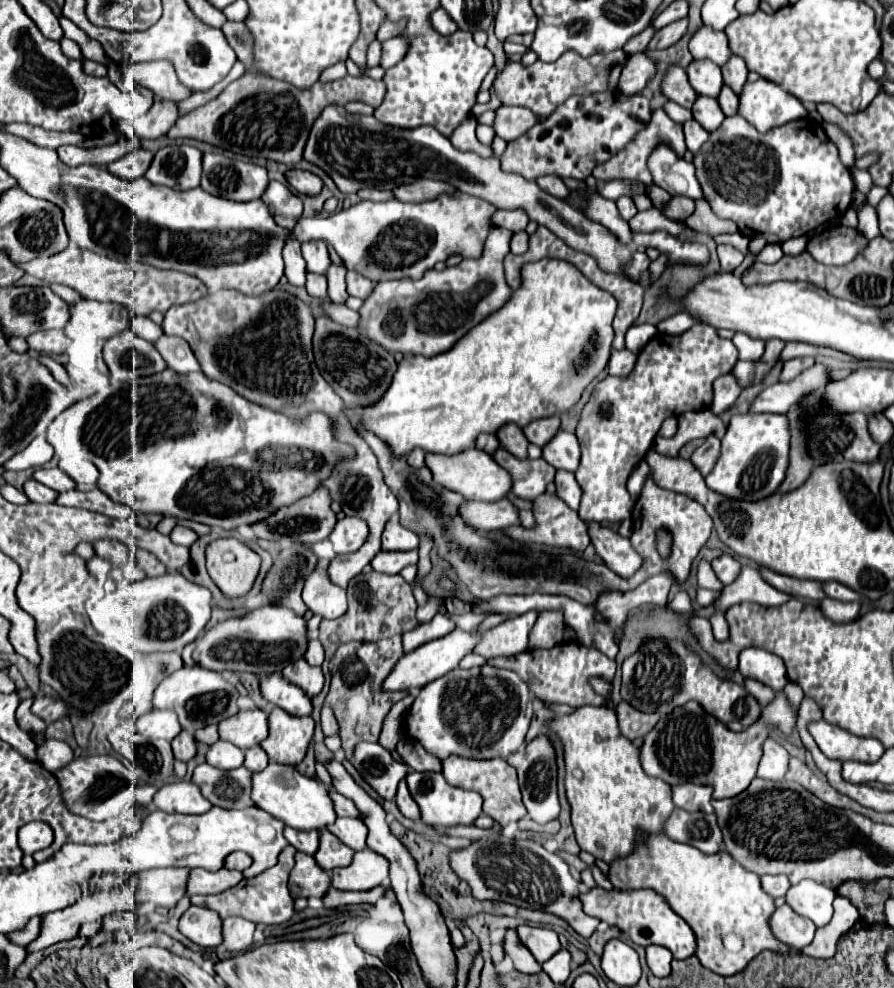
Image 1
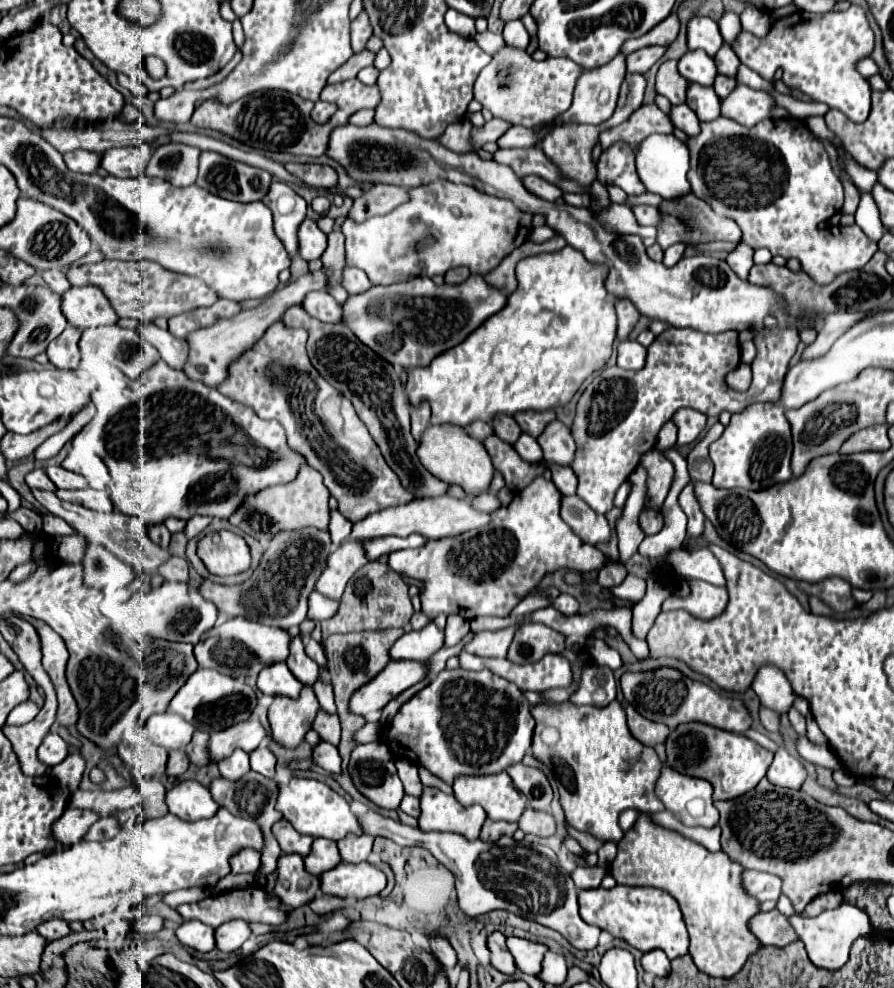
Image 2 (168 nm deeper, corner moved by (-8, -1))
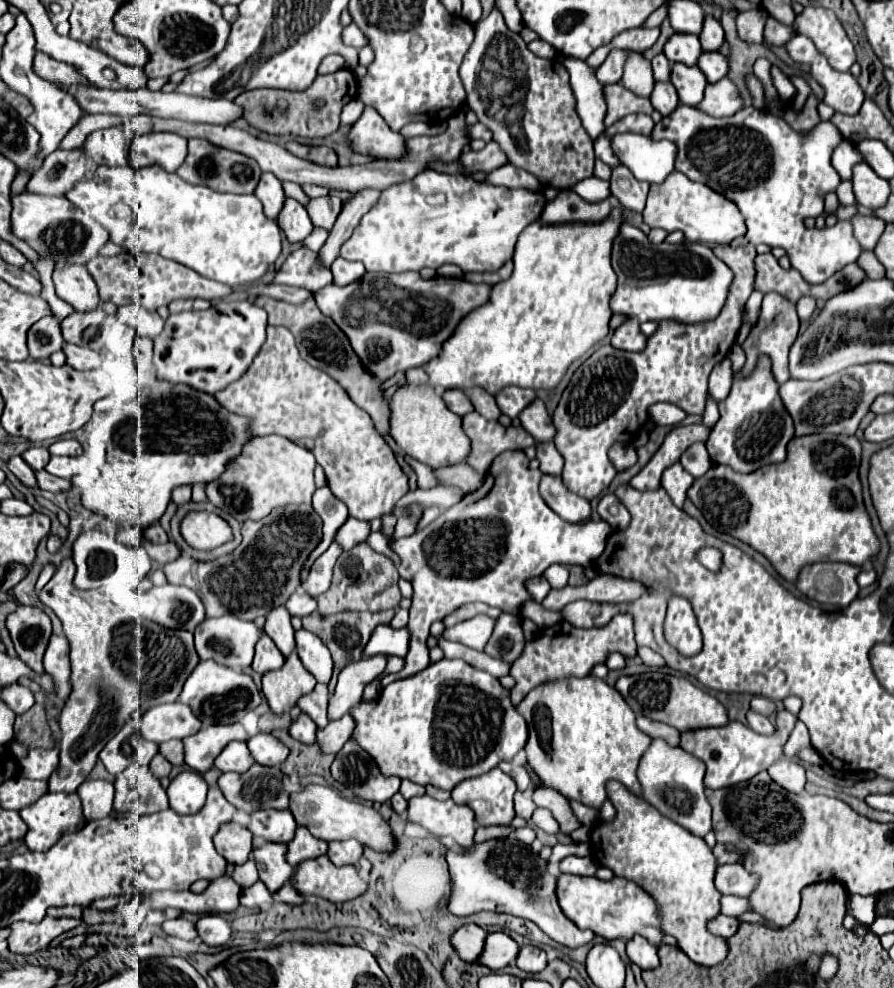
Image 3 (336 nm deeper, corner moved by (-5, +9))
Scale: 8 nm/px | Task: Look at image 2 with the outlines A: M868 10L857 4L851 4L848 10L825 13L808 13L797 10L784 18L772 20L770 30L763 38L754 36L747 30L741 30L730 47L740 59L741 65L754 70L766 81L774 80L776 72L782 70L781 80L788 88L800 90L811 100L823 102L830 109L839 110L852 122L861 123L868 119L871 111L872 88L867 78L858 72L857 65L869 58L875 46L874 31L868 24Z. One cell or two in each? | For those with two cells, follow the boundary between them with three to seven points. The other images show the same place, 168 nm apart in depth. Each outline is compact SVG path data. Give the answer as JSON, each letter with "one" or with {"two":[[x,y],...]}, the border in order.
{"A":"one"}

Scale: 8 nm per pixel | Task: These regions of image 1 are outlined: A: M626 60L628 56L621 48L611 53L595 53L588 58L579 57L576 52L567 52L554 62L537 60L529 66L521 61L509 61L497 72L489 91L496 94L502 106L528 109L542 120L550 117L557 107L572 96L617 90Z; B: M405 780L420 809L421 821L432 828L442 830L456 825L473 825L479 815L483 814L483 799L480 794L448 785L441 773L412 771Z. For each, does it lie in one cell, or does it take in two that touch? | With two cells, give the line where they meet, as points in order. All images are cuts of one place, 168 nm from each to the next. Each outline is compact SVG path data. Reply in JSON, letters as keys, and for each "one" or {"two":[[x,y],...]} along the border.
{"A":"one","B":"one"}

